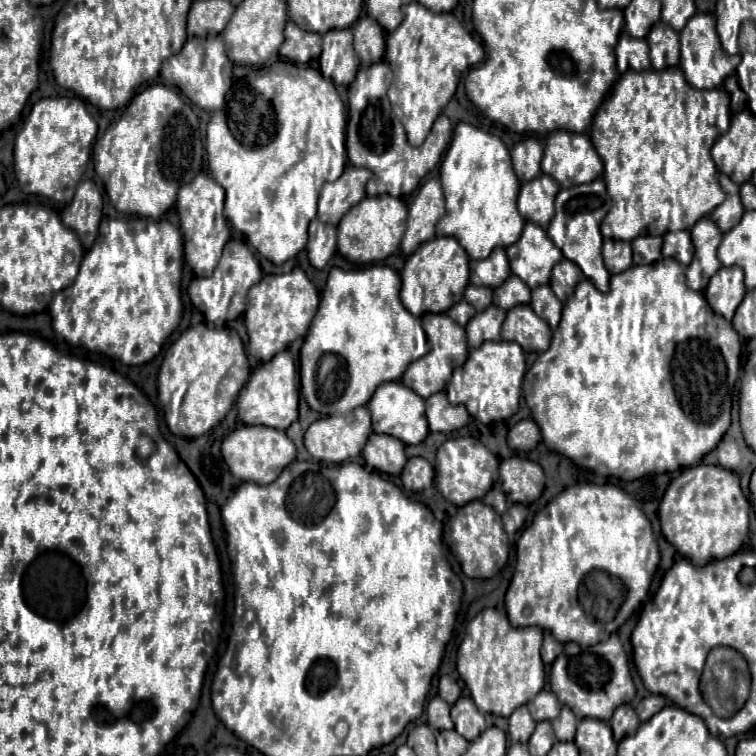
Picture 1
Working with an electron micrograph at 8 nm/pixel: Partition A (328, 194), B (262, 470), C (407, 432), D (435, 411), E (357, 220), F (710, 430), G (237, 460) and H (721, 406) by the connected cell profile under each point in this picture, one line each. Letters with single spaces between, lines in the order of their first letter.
A
B G
C
D
E
F H

